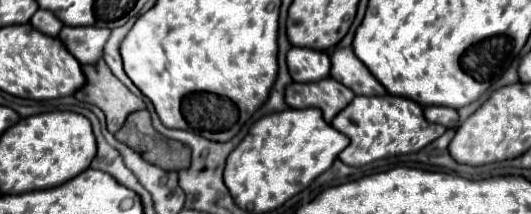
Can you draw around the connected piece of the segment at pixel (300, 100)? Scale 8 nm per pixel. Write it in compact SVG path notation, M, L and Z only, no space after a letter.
M330 76L318 82L306 82L306 84L292 82L286 88L286 104L290 108L320 108L326 122L332 122L332 118L352 98L354 98L354 92Z

